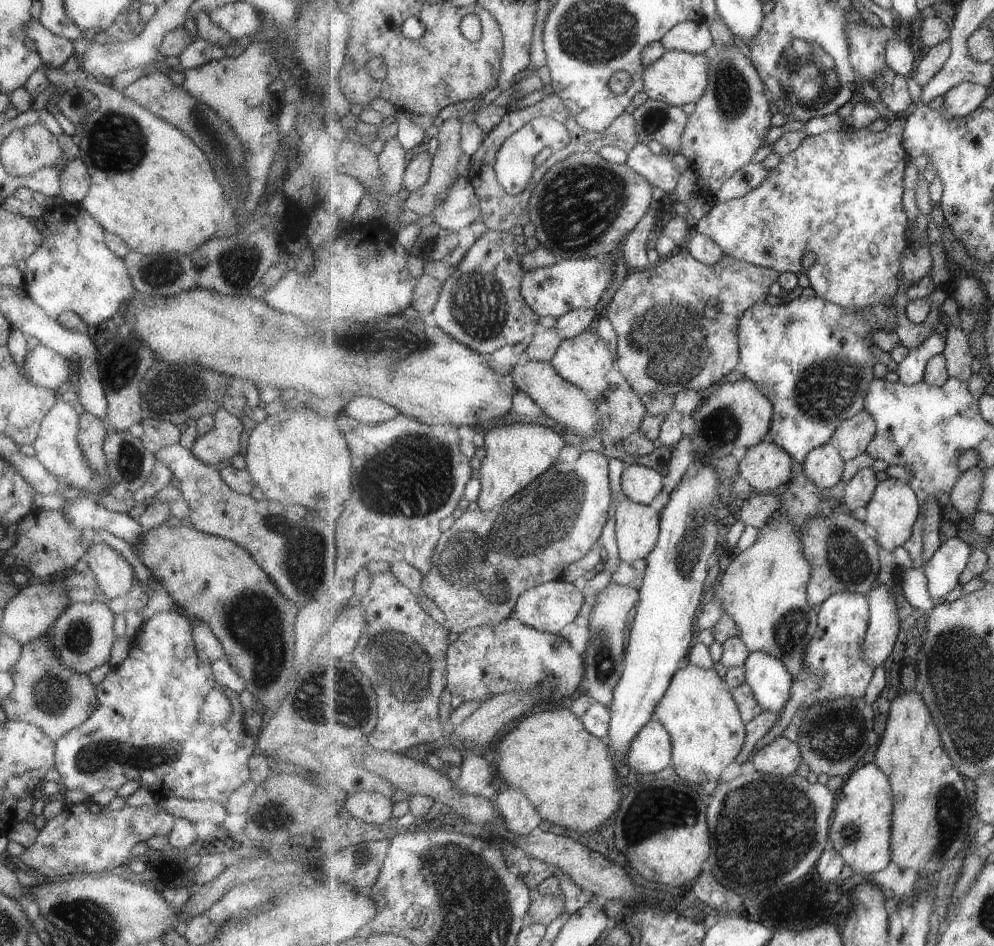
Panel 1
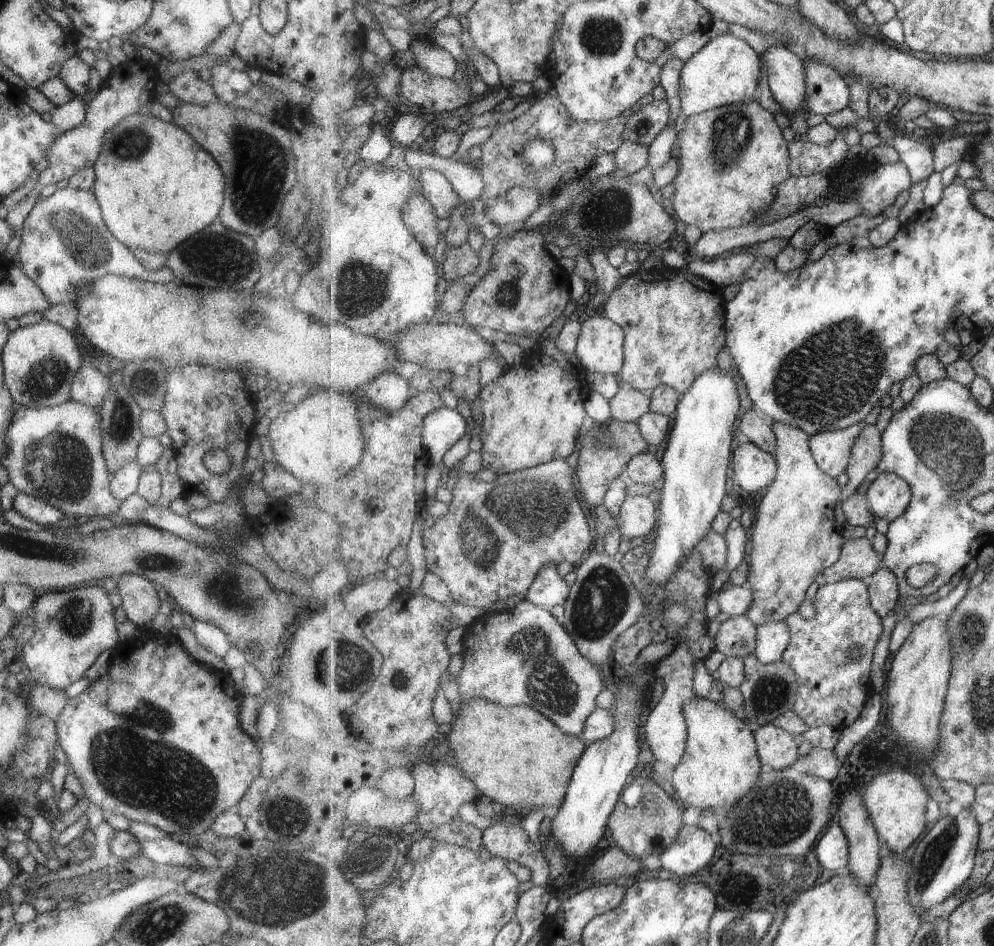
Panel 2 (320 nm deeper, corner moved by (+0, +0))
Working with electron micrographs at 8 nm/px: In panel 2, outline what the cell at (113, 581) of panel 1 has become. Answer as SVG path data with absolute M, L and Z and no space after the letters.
M126 573L113 579L117 583L117 590L115 592L121 597L119 614L125 615L126 619L130 620L136 627L148 627L159 608L159 598L157 593L155 593L152 582L135 573Z

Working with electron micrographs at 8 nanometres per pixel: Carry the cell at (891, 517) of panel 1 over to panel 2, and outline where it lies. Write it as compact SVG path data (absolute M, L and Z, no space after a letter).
M879 472L865 495L870 511L877 519L889 522L908 511L912 496L911 485L894 472Z

